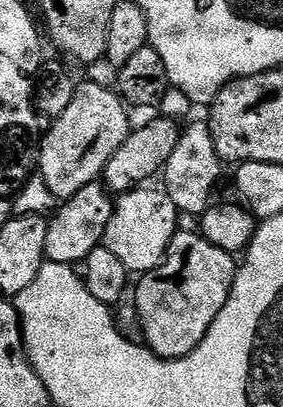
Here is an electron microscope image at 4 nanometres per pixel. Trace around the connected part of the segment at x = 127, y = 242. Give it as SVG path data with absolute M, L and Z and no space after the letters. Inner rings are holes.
M137 187L117 197L112 220L108 224L108 232L103 238L103 243L109 251L115 253L132 274L154 270L162 262L179 229L178 208L163 189L156 190L152 187Z

